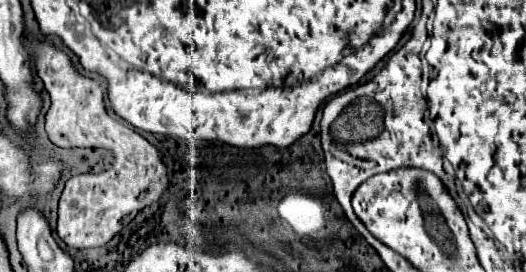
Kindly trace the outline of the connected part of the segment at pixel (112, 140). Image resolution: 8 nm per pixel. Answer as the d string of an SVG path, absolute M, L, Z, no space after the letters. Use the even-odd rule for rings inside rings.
M36 41L32 43L32 51L38 55L36 71L52 101L46 113L46 133L50 141L58 147L108 147L114 153L112 169L99 174L75 175L66 181L58 209L58 237L68 247L106 245L140 209L160 197L166 181L166 167L154 145L140 137L132 127L106 113L104 87L100 87L98 79L80 75L70 59L54 49L52 43Z

